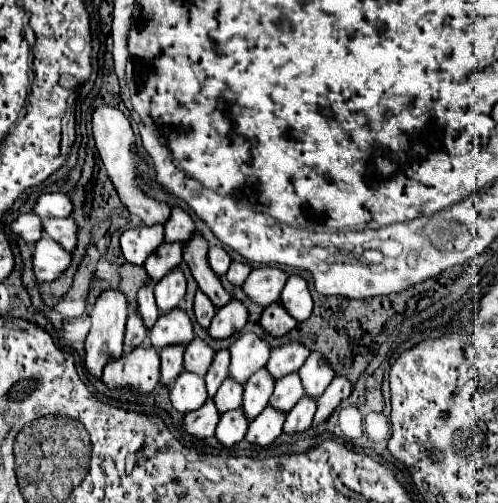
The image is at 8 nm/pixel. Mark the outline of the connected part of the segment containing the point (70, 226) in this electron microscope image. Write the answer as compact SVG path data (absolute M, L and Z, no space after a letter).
M47 218L43 220L43 232L53 238L63 250L73 250L77 244L77 224L71 218Z

